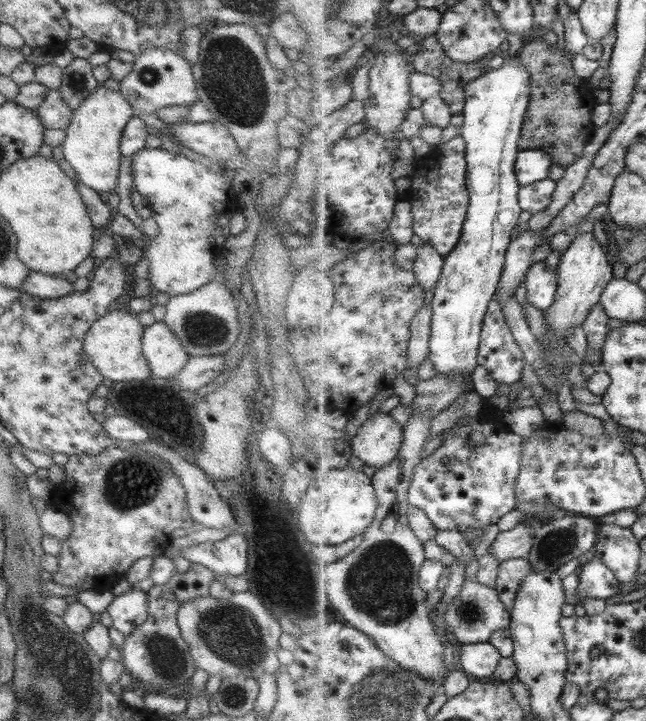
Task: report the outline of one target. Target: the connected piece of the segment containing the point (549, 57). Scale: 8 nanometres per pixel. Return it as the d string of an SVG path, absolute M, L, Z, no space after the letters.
M537 28L519 52L522 64L526 64L526 70L534 78L534 98L530 103L530 112L526 115L521 150L549 152L556 164L569 167L584 157L586 147L596 132L596 128L592 128L592 114L599 102L596 102L592 90L588 88L587 78L576 72L572 58L560 50L557 44L548 45L543 40L544 34L546 32Z

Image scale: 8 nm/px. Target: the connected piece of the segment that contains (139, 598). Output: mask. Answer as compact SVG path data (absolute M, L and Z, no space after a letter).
M132 587L126 593L115 596L107 611L112 619L111 627L128 635L148 616L148 594Z

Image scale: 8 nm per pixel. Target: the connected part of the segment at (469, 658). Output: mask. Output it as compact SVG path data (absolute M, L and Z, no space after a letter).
M491 642L465 644L461 647L461 665L475 679L493 676L504 658L501 649Z

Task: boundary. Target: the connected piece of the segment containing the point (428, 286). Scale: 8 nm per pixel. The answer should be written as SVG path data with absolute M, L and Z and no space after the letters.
M431 245L418 248L418 258L414 271L425 291L432 291L438 287L446 265L446 257L438 253Z

